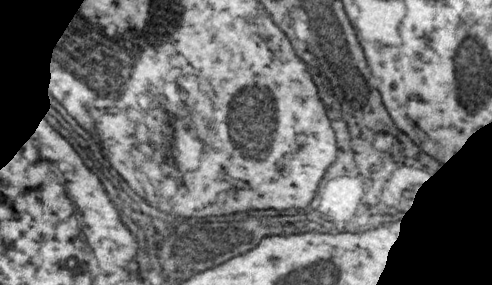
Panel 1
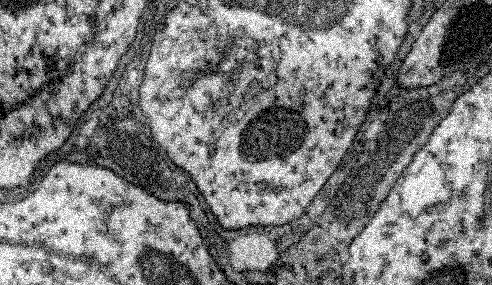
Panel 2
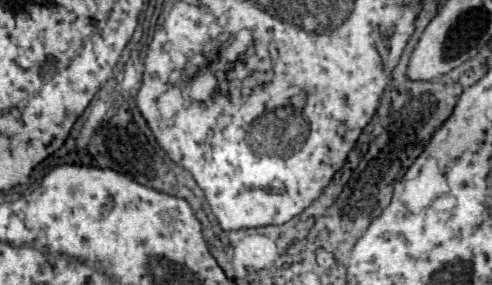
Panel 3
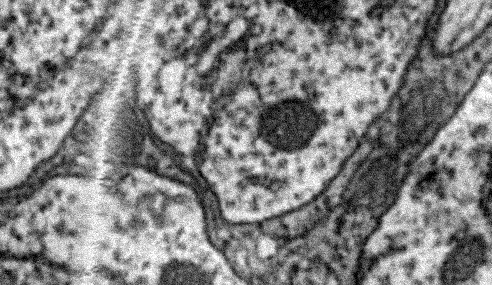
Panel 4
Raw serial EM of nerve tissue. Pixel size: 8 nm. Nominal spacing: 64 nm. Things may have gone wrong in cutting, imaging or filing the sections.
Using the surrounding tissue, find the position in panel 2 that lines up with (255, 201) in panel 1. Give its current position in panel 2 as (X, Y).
(201, 181)

